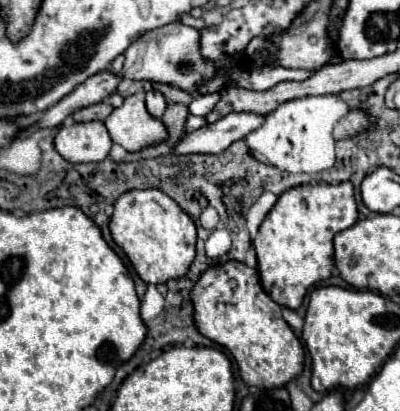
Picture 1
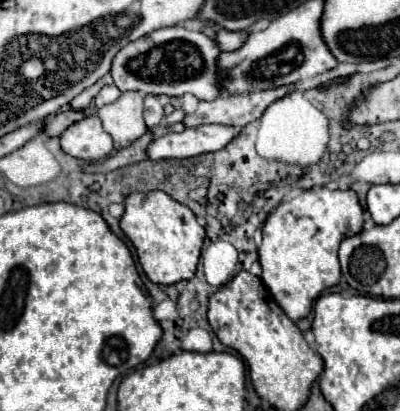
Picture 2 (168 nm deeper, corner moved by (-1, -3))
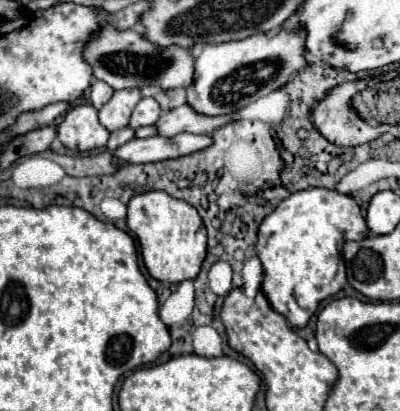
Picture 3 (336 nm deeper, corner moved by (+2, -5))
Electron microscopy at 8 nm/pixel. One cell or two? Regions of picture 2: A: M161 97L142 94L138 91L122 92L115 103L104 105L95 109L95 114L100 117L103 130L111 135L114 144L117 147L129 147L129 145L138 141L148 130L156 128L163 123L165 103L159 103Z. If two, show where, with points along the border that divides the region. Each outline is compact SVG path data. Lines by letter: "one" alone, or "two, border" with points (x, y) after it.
A: two, border (145, 95), (143, 97), (143, 120), (148, 129)

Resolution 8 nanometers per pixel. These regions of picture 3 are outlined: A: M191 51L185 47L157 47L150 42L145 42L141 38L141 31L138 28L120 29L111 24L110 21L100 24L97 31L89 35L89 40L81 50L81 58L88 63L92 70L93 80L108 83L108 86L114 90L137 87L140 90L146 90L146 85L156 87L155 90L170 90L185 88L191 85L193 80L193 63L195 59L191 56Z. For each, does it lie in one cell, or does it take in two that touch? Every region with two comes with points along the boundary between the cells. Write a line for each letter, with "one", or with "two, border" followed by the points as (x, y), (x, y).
A: one

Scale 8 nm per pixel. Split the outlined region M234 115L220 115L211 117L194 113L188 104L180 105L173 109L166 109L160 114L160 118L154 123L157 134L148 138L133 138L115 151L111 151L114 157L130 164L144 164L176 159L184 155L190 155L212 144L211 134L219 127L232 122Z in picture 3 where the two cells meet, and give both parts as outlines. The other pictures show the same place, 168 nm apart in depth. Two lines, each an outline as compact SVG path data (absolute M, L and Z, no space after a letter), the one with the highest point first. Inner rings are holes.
M188 104L173 109L166 109L154 123L157 134L161 137L174 137L188 133L195 135L209 135L219 127L232 122L234 115L220 115L211 117L194 113Z
M184 133L167 138L154 134L148 138L130 139L111 153L114 157L121 159L121 162L144 164L190 155L211 144L212 138L209 135Z

